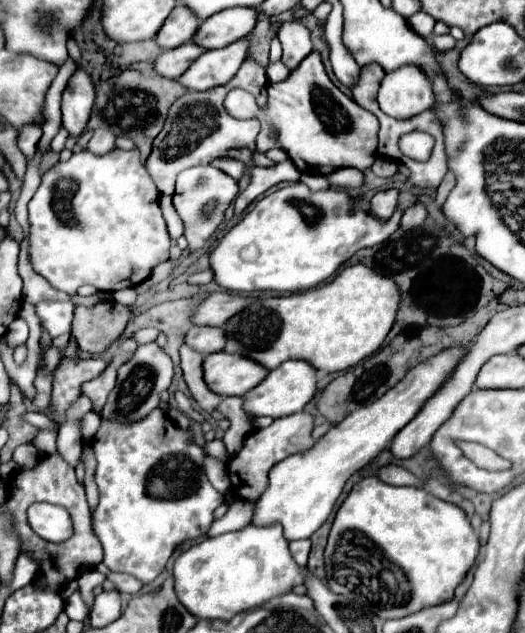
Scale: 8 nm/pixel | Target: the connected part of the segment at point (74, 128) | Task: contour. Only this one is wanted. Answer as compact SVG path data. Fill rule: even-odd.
M77 69L73 77L67 83L67 89L63 91L63 129L69 133L69 137L79 137L89 121L91 107L95 101L95 87L91 85L91 77Z

